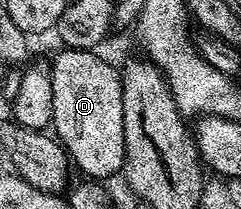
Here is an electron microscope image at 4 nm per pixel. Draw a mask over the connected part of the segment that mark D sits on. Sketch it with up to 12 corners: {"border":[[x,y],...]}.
{"border":[[94,51],[50,61],[53,130],[84,177],[123,170],[123,82]]}

